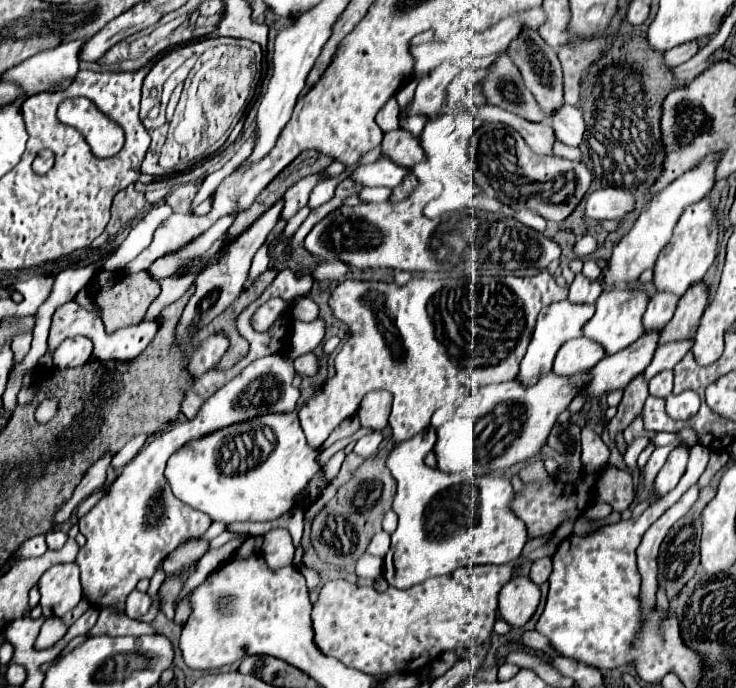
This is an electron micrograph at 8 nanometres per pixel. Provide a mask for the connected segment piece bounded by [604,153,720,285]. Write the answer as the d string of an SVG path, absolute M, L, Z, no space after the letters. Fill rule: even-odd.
M714 153L714 155L708 155L706 159L702 159L694 169L686 171L684 175L680 175L678 179L674 179L674 183L666 185L666 189L660 191L660 195L656 195L640 213L636 225L632 227L632 231L614 247L614 253L612 253L612 259L610 259L610 265L606 269L606 275L604 275L604 283L606 285L618 285L618 283L624 283L624 285L632 285L640 273L646 269L646 267L652 267L658 259L658 253L660 249L666 247L666 243L670 241L672 237L672 231L682 215L682 211L692 205L692 203L698 203L700 199L704 199L706 195L710 195L714 183L716 183L716 167L718 167L718 159L720 155Z

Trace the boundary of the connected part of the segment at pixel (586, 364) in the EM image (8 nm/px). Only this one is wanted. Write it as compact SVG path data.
M586 337L570 339L564 347L560 347L556 359L554 359L554 373L556 375L576 375L582 371L588 371L598 363L606 353L602 351L600 343L594 343Z

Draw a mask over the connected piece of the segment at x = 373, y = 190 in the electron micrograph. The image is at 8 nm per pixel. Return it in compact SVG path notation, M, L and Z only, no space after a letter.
M364 187L360 191L360 199L366 203L366 201L372 201L372 203L380 203L380 201L388 201L392 195L392 189L388 187Z

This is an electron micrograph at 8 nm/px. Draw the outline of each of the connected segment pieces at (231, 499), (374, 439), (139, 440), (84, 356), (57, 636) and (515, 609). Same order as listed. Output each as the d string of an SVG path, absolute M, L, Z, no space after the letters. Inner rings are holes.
M296 411L262 415L178 449L168 461L166 479L174 497L210 515L212 521L274 521L296 505L296 497L320 471L318 455L320 451L306 443ZM244 435L266 437L266 455L262 449L252 453L246 447Z
M374 431L374 433L366 435L366 437L362 437L362 439L356 443L354 451L356 451L358 455L362 455L362 457L372 457L372 455L378 451L380 441L382 441L382 435L380 435L378 431Z
M139 435L135 437L135 441L129 441L117 454L113 457L113 468L120 469L129 461L131 461L144 446L147 435Z
M72 337L60 343L60 347L52 355L52 363L58 369L84 365L92 355L92 343L86 337Z
M46 619L40 627L40 635L36 639L34 647L37 650L48 649L52 647L56 641L60 641L68 631L68 625L62 623L62 619Z
M514 577L500 591L500 617L510 627L524 627L536 613L540 603L540 589L528 577Z

